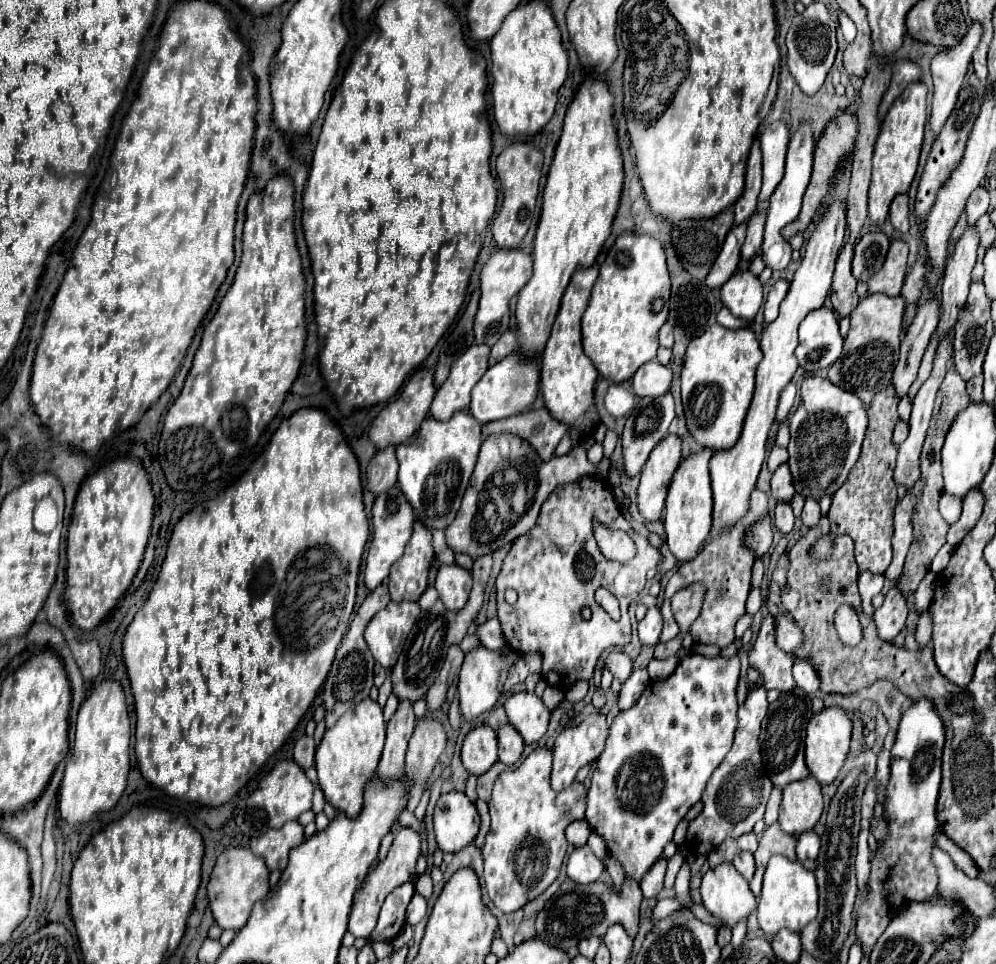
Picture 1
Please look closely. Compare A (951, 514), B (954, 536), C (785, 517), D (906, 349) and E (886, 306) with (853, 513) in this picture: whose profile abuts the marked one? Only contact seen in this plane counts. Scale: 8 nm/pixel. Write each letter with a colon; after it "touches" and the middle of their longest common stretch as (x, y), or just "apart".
A: apart
B: apart
C: apart
D: touches (894, 392)
E: touches (878, 392)

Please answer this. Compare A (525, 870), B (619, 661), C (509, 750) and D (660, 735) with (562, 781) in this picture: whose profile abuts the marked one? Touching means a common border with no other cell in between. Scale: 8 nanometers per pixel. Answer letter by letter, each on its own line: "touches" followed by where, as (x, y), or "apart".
A: touches (550, 777)
B: apart
C: apart
D: touches (603, 747)

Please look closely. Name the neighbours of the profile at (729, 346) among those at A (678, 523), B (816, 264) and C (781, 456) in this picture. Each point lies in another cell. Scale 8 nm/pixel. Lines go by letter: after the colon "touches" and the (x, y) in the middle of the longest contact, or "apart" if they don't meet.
A: touches (709, 448)
B: touches (751, 399)
C: apart

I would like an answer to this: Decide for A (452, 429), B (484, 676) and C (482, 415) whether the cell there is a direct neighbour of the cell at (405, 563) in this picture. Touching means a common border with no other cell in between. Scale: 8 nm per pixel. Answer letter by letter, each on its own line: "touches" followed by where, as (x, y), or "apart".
A: touches (424, 525)
B: apart
C: apart

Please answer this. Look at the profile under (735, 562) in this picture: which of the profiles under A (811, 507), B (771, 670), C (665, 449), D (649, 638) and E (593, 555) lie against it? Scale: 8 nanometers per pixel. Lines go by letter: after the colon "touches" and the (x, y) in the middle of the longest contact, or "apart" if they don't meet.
A: apart
B: apart
C: apart
D: touches (662, 624)
E: apart

